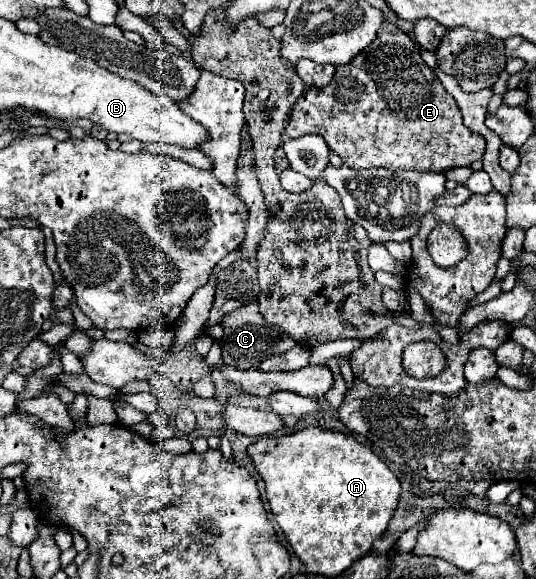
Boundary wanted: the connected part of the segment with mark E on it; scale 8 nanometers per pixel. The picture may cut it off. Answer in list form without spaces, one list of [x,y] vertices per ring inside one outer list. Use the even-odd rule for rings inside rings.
[[[384,22],[378,38],[352,64],[338,66],[326,88],[308,88],[290,112],[286,136],[320,134],[346,166],[444,172],[482,160],[486,140],[462,124],[456,100],[424,64],[410,36]]]

